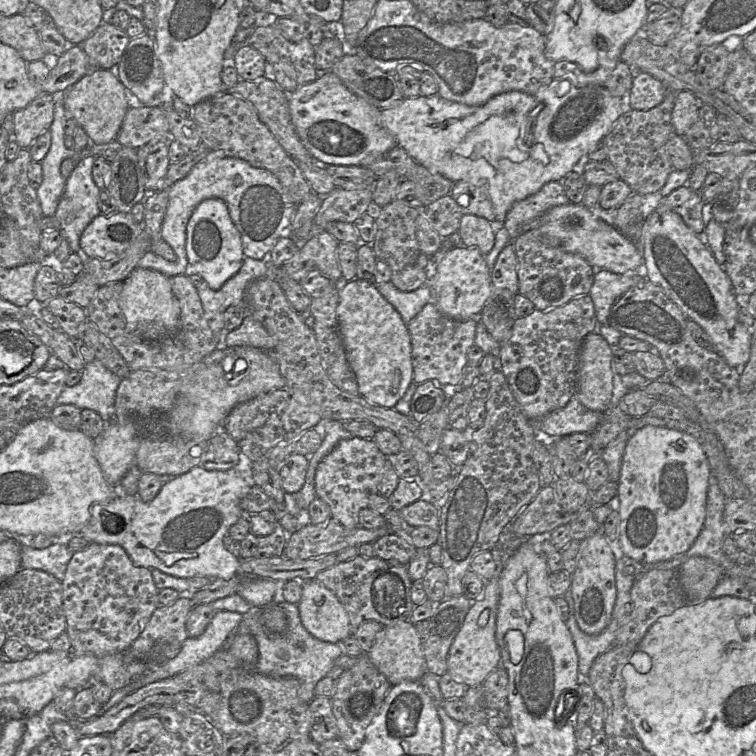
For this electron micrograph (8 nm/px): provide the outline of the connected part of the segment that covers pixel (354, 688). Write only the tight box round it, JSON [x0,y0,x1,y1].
[331,653,391,752]

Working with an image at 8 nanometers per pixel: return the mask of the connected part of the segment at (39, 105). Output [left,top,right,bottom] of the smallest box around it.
[13,93,55,149]

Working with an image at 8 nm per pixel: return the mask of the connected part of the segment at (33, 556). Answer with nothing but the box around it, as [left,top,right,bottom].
[21,544,74,582]

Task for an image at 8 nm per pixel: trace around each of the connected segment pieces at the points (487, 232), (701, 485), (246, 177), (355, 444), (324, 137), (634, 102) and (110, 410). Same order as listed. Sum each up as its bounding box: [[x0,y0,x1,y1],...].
[[457,214,496,255],[615,425,710,565],[137,151,297,277],[315,436,387,528],[288,71,395,166],[629,72,668,111],[57,359,121,421]]

